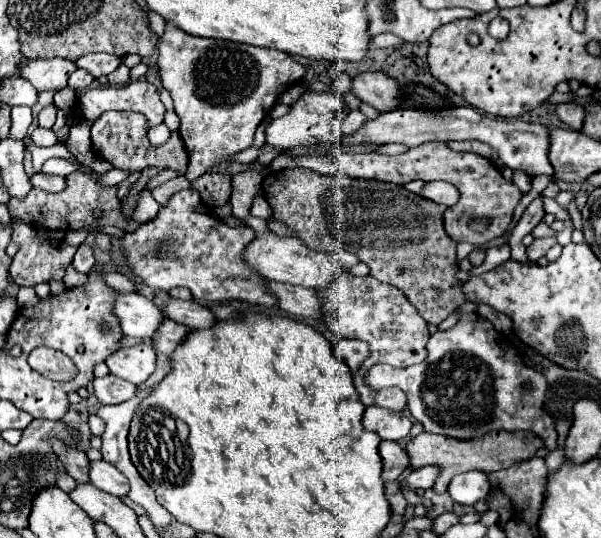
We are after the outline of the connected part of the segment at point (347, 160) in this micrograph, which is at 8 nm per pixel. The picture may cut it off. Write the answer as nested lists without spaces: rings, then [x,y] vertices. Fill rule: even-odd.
[[[425,142],[421,146],[409,148],[399,156],[377,156],[375,152],[345,152],[345,154],[329,154],[329,156],[285,156],[279,154],[271,162],[271,170],[283,168],[309,168],[317,174],[347,174],[349,178],[365,178],[365,180],[383,180],[393,184],[407,184],[411,180],[443,180],[451,182],[460,192],[457,204],[448,208],[443,214],[443,222],[447,234],[455,238],[455,242],[471,242],[475,246],[485,244],[493,238],[499,238],[513,220],[513,210],[521,200],[521,192],[515,184],[507,182],[499,168],[471,152],[453,152],[445,142]],[[475,220],[487,220],[489,228],[485,232],[473,232],[471,224]]]

